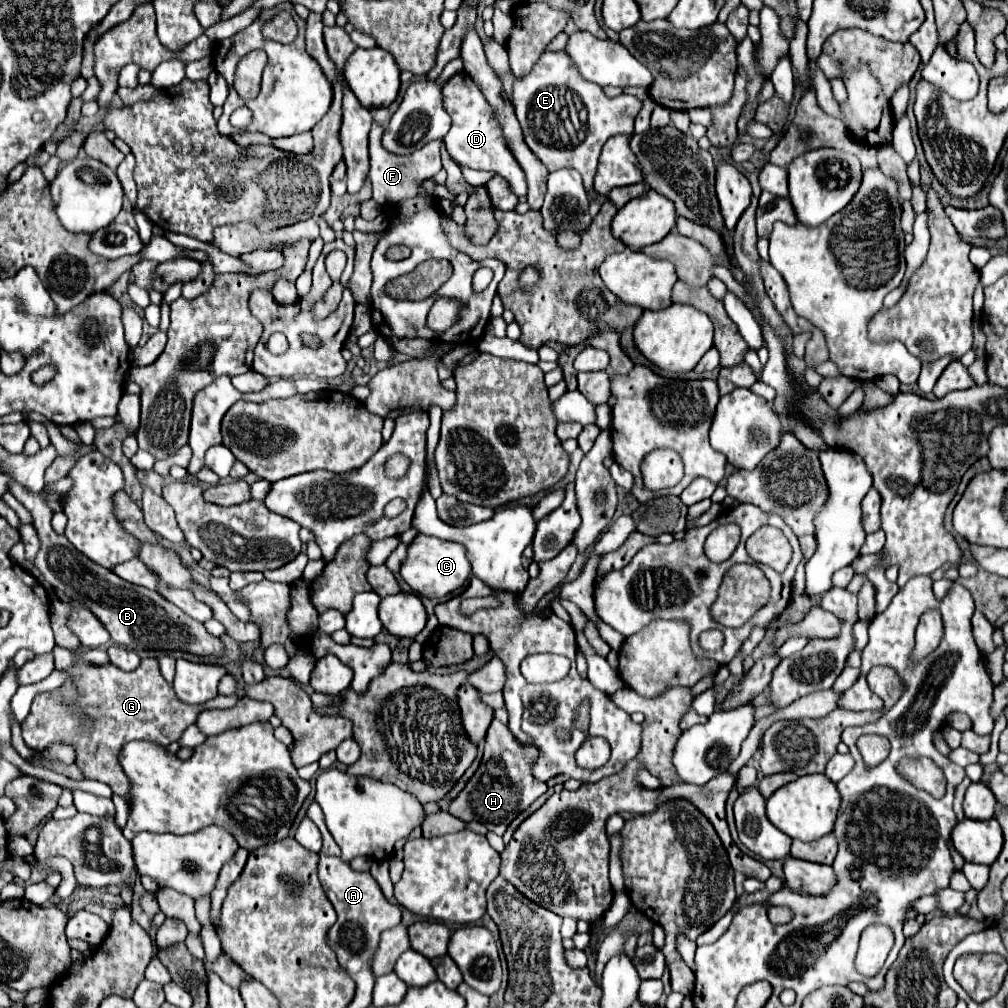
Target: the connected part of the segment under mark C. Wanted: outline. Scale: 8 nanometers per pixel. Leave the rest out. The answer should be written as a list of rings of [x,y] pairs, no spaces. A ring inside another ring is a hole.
[[[420,534],[408,548],[408,558],[402,562],[400,574],[410,584],[410,588],[420,596],[436,596],[442,598],[454,590],[458,590],[472,574],[470,560],[466,554],[466,548],[456,542],[440,540],[434,536]]]

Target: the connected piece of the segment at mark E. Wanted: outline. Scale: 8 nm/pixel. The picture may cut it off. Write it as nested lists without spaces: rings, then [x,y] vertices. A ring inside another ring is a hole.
[[[544,52],[528,76],[516,78],[512,104],[530,150],[550,172],[556,168],[578,170],[586,192],[594,192],[592,180],[604,142],[616,134],[632,134],[634,118],[642,110],[642,102],[636,96],[620,94],[618,98],[608,98],[600,86],[582,80],[566,52]],[[566,128],[576,128],[576,132],[570,134]]]

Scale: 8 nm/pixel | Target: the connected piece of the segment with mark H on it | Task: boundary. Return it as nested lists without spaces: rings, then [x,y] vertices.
[[[494,718],[486,734],[482,762],[474,776],[466,782],[464,790],[450,802],[448,812],[464,822],[476,820],[484,824],[490,832],[502,836],[508,824],[522,810],[526,810],[538,796],[546,792],[546,782],[540,782],[532,776],[532,764],[536,758],[538,758],[536,746],[520,744],[508,726]]]

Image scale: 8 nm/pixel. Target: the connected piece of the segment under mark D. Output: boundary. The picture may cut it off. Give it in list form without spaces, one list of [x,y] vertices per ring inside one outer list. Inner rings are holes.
[[[460,72],[444,84],[442,102],[444,102],[444,110],[452,118],[452,128],[444,136],[444,144],[452,160],[472,170],[492,170],[508,180],[516,196],[526,196],[524,172],[520,164],[516,164],[512,152],[508,152],[508,146],[504,144],[504,136],[500,136],[500,128],[496,128],[496,120],[492,120],[492,112],[480,88],[476,88],[476,84],[472,84],[472,80],[464,72]]]

